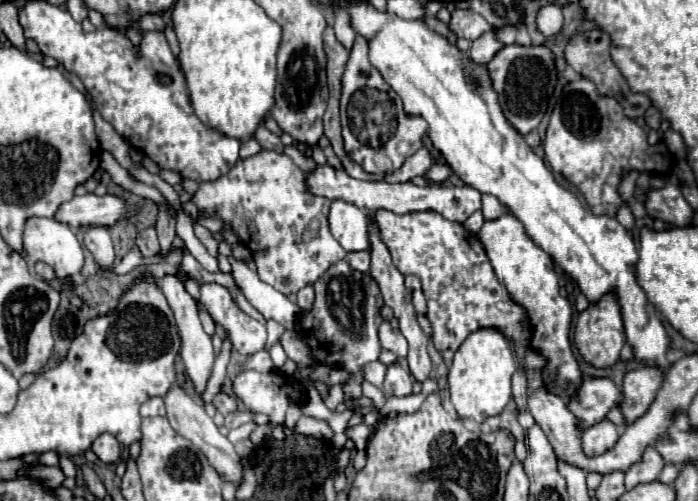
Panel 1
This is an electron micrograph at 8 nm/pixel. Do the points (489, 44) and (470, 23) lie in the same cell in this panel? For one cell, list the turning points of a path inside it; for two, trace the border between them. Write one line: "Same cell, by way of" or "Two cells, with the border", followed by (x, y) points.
Two cells, with the border (473, 42), (476, 39), (478, 39), (478, 37), (481, 37), (484, 33), (487, 33), (488, 31), (494, 29)

